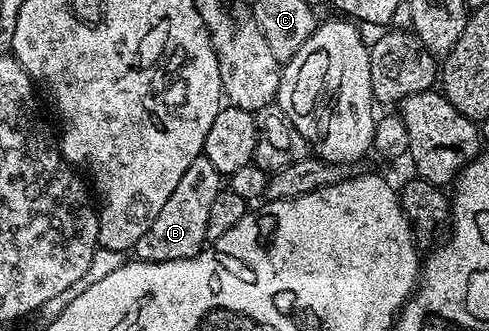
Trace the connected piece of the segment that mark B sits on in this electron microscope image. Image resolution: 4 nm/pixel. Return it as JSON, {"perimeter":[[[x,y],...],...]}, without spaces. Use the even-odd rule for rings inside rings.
{"perimeter":[[[203,155],[192,159],[188,171],[180,178],[180,183],[169,197],[168,203],[164,203],[160,215],[152,219],[148,231],[140,235],[140,239],[134,245],[133,256],[140,261],[151,261],[152,263],[168,263],[176,259],[188,259],[195,257],[202,252],[207,244],[206,232],[208,231],[208,214],[212,208],[216,195],[224,187],[223,174],[208,163],[208,159]]]}

